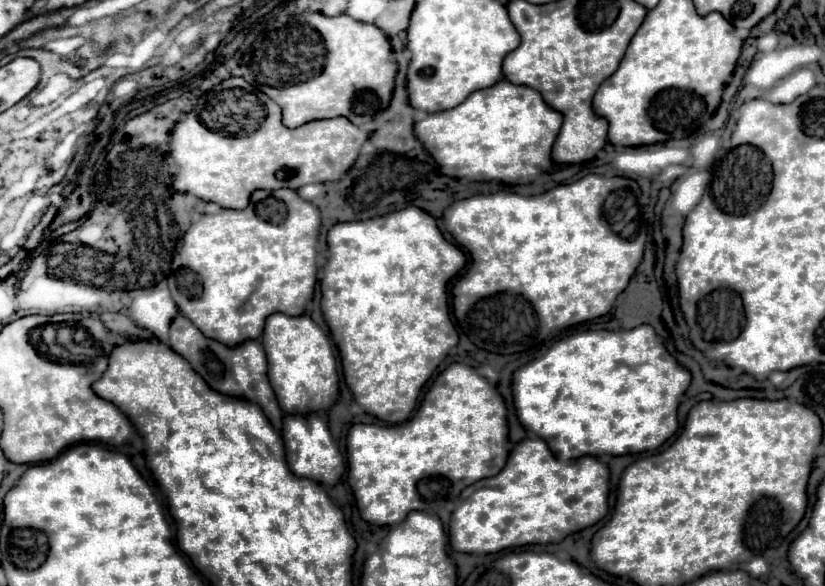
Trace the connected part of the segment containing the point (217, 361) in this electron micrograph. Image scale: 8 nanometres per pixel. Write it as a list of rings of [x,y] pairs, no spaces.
[[[180,312],[176,314],[176,318],[170,324],[170,332],[168,332],[168,340],[170,340],[170,348],[174,352],[178,352],[180,356],[184,356],[192,368],[216,390],[216,392],[224,392],[228,396],[238,396],[238,398],[246,398],[250,402],[256,402],[266,418],[272,422],[272,426],[276,430],[282,430],[282,410],[276,402],[276,396],[272,392],[272,386],[268,382],[266,376],[266,354],[262,348],[260,340],[248,340],[242,342],[238,346],[224,346],[222,342],[216,342],[212,338],[206,338],[192,322],[188,322],[188,318],[184,318]]]

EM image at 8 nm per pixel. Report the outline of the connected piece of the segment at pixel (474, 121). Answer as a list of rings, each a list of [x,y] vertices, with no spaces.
[[[500,80],[490,88],[472,92],[460,106],[454,106],[452,110],[428,114],[426,118],[418,120],[414,124],[414,134],[438,162],[442,174],[452,178],[468,178],[474,182],[498,180],[504,184],[516,184],[532,182],[538,174],[552,168],[550,150],[560,132],[560,126],[562,114],[552,110],[536,90],[530,86],[516,86],[508,80]]]

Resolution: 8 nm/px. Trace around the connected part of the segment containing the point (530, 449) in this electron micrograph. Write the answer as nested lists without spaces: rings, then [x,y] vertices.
[[[526,438],[518,442],[510,454],[504,470],[492,478],[478,480],[476,484],[464,488],[460,498],[456,498],[456,508],[450,518],[450,546],[456,552],[466,554],[496,554],[506,548],[526,546],[526,544],[550,544],[560,542],[568,534],[588,528],[602,520],[608,512],[608,466],[594,456],[582,456],[566,464],[558,462],[548,450],[542,438]]]

